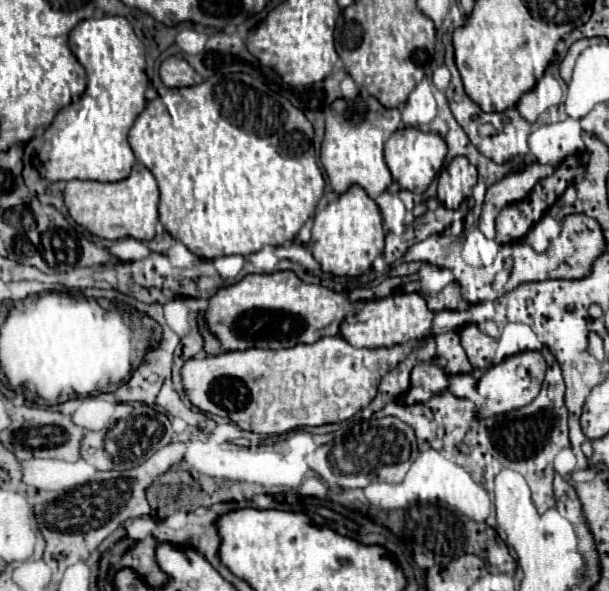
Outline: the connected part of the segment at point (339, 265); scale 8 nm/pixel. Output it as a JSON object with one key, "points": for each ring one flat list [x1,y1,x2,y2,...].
{"points":[[359,185,349,187,337,199,333,199,323,211,319,211,313,219,309,249,313,257,321,263,323,271,327,273,339,277,361,275,371,267,373,259,383,253,383,245,385,245,385,229,381,211,377,203]]}

